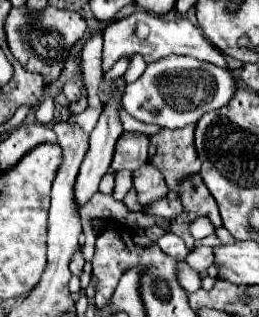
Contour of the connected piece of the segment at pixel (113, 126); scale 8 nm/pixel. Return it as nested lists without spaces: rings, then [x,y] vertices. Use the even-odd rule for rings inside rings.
[[[113,94],[109,104],[105,106],[103,114],[99,116],[95,130],[91,132],[89,152],[81,164],[81,170],[75,180],[75,188],[73,188],[77,208],[85,206],[91,200],[91,196],[97,192],[97,186],[99,186],[103,174],[111,168],[115,142],[123,134],[123,128],[121,128],[119,116],[117,116],[119,108],[121,108],[119,100]]]

